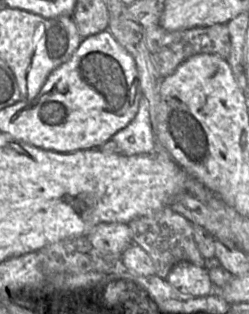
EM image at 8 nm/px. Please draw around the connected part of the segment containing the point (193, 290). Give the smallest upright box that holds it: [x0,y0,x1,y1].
[166,262,213,297]

